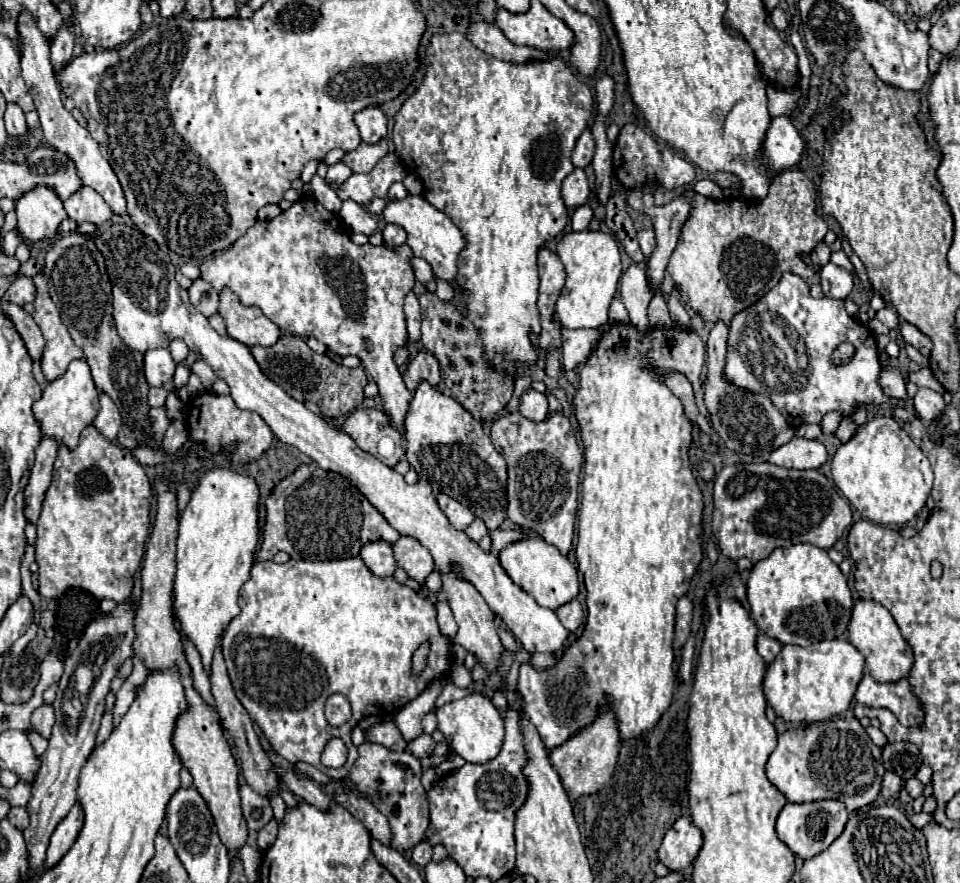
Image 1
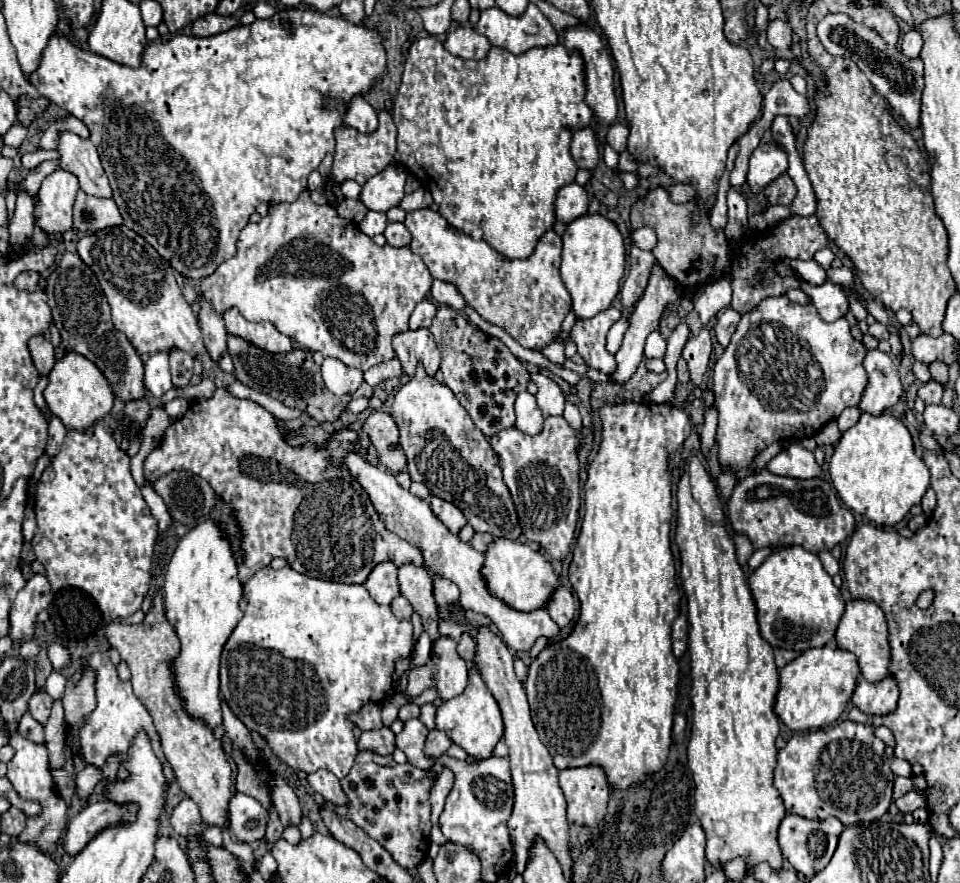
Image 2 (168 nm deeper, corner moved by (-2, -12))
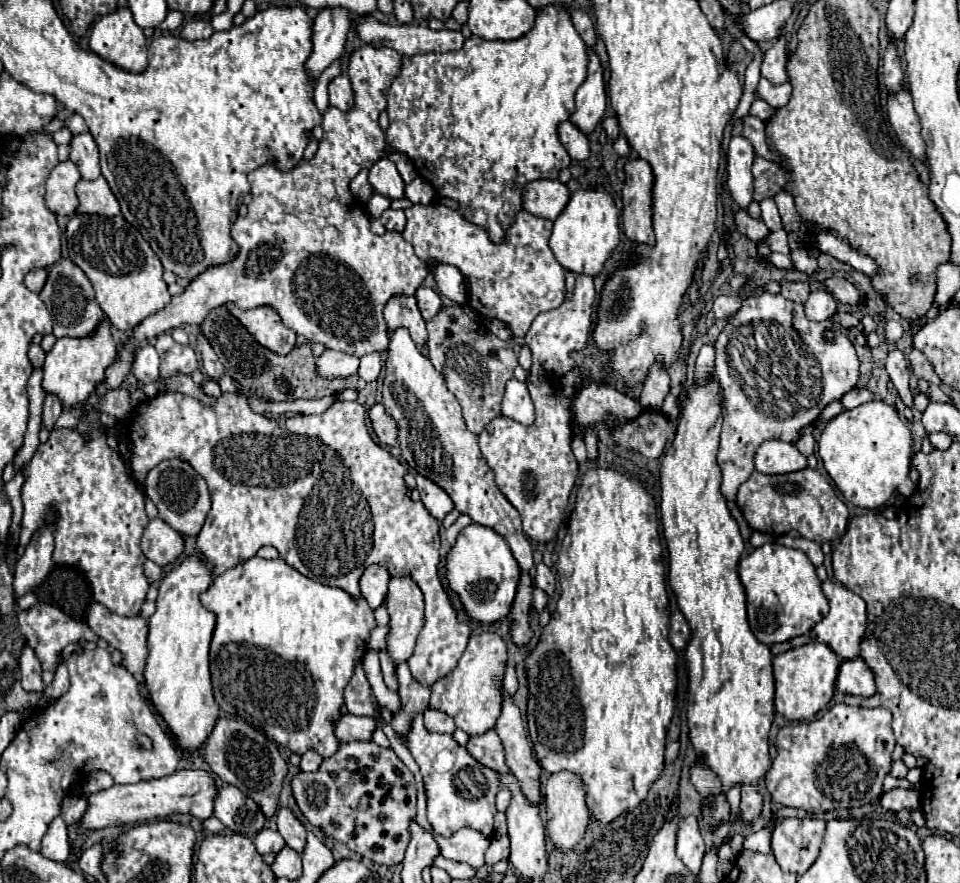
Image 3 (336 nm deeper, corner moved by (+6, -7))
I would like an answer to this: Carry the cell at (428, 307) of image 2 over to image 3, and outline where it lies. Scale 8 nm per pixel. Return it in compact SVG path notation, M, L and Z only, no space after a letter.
M420 287L418 291L416 291L416 297L418 297L418 307L420 307L420 313L422 313L422 317L424 317L424 321L430 321L438 311L442 311L442 307L444 307L444 301L442 301L442 297L434 291L434 289L430 289L430 287Z

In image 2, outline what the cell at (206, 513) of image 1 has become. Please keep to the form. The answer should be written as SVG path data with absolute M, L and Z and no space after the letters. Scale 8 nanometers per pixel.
M206 520L188 530L188 534L180 538L166 568L164 606L166 618L182 644L178 658L174 660L174 674L186 712L194 718L204 718L210 728L222 724L218 666L222 648L242 618L238 608L242 594L232 540L220 524L216 520Z

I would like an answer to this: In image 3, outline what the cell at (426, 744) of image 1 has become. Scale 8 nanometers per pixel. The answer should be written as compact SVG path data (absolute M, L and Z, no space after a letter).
M430 707L424 711L424 725L436 733L454 733L456 729L454 719L450 715L438 709L430 709Z

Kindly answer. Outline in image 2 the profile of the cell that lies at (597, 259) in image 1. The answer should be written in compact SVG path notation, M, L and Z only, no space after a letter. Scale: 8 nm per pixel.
M586 214L568 224L562 242L564 248L562 248L560 274L572 296L572 310L580 320L594 318L612 304L612 300L620 290L620 282L626 268L626 250L622 234L610 220L598 214L594 216Z

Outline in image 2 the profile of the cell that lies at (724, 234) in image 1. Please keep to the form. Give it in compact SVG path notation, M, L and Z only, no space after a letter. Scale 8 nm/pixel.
M654 188L650 194L636 202L632 206L632 228L650 226L658 234L658 244L652 250L658 264L664 268L664 272L674 278L682 286L696 286L696 284L708 284L718 278L728 278L732 286L732 302L730 308L738 314L750 312L754 306L758 306L764 298L770 296L782 296L790 288L800 288L800 282L796 278L782 278L776 272L776 264L784 258L798 258L798 260L810 260L818 250L828 246L826 232L818 224L816 216L788 216L780 224L776 224L770 230L770 236L754 238L756 242L750 242L748 238L740 244L738 252L730 246L724 228L716 230L710 224L708 210L698 202L686 202L686 204L674 204L670 202L664 188Z

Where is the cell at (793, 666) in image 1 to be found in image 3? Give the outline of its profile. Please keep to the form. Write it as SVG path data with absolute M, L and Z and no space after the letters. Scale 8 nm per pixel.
M810 641L802 647L774 655L774 709L790 721L804 721L814 717L820 709L826 709L834 695L838 665L840 657L820 641Z

